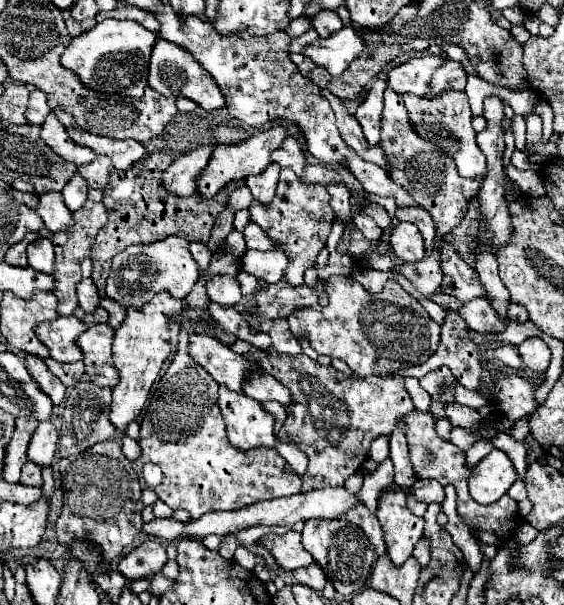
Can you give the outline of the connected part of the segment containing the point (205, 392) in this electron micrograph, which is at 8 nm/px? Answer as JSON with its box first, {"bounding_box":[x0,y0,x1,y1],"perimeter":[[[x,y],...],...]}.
{"bounding_box":[133,319,303,519],"perimeter":[[[203,319],[181,329],[177,353],[149,395],[139,433],[141,457],[133,461],[133,469],[137,471],[143,489],[147,489],[147,483],[141,475],[143,465],[159,465],[163,471],[163,483],[153,491],[171,509],[185,509],[193,519],[207,511],[239,509],[261,499],[293,495],[303,487],[303,481],[277,453],[277,449],[253,447],[249,451],[241,451],[235,449],[227,439],[225,419],[217,405],[219,385],[199,363],[193,361],[187,351],[189,335],[201,333],[203,329]]]}

